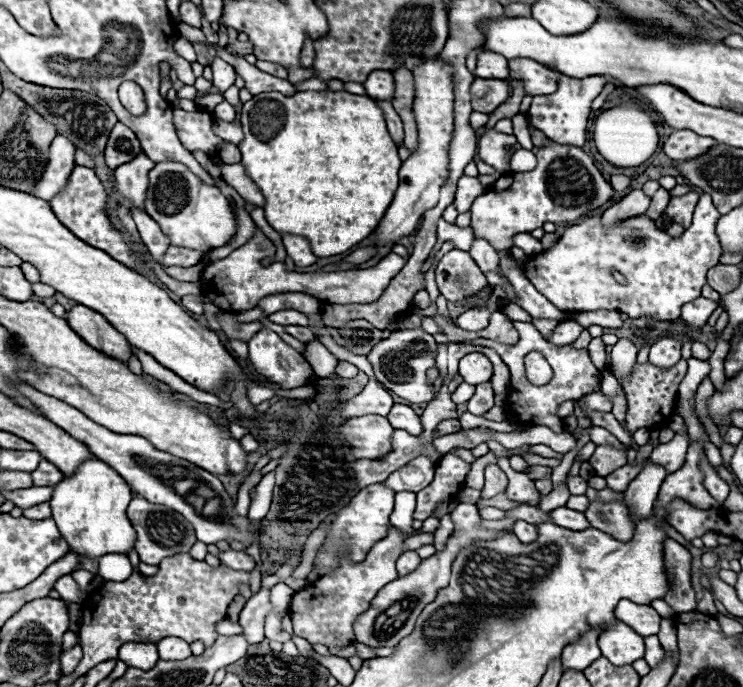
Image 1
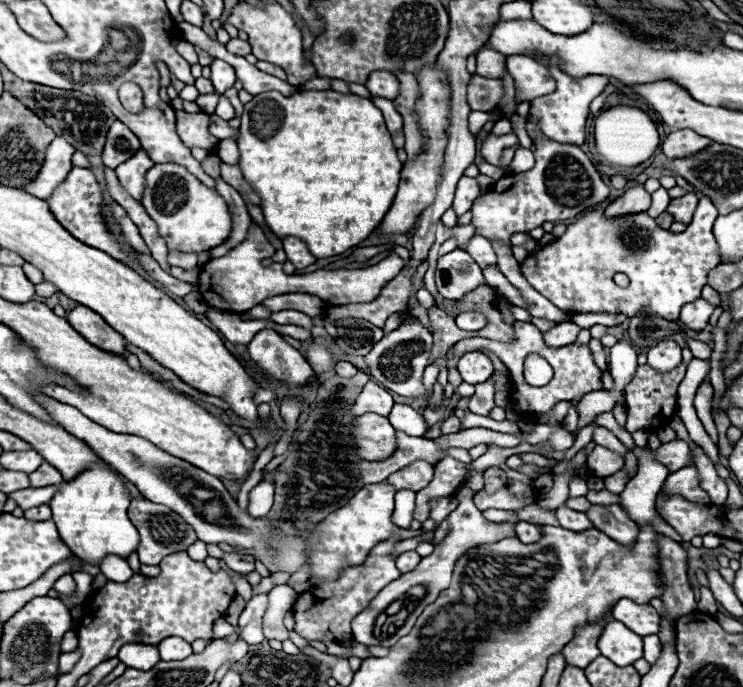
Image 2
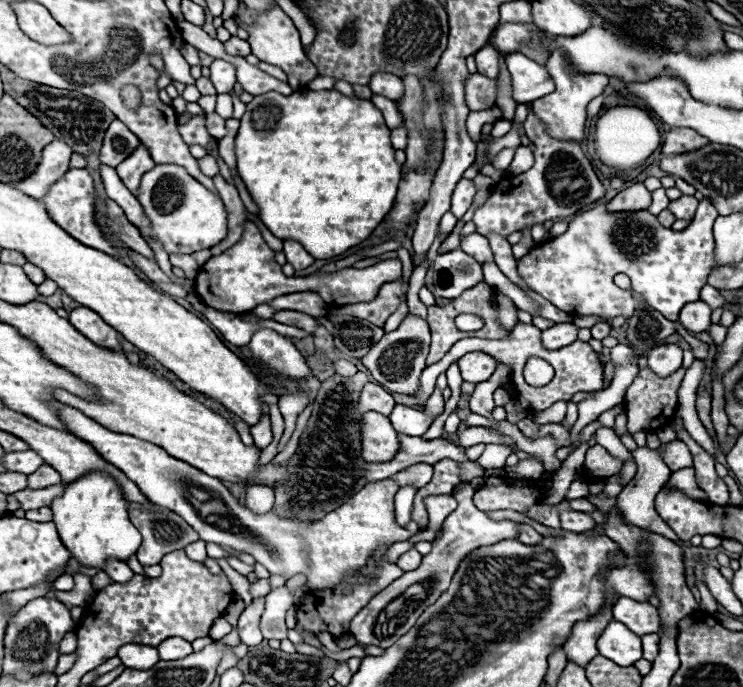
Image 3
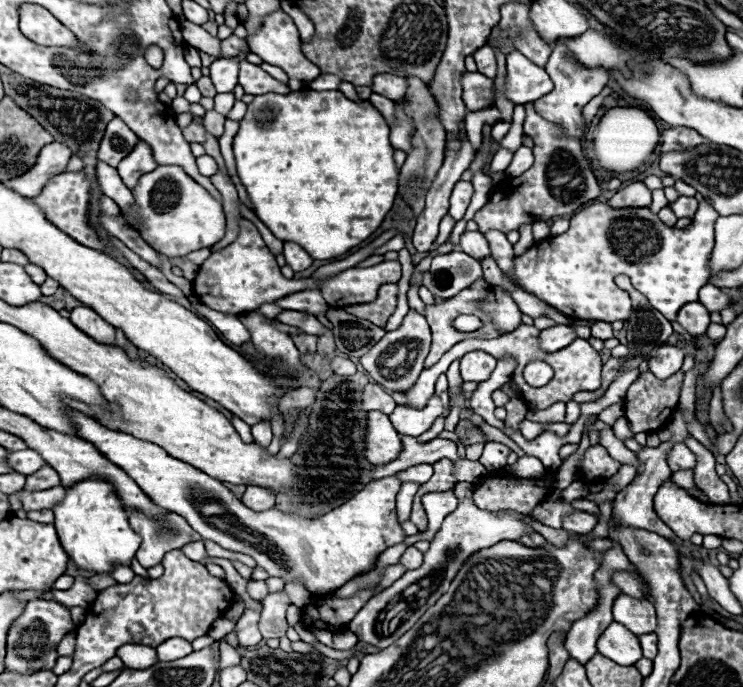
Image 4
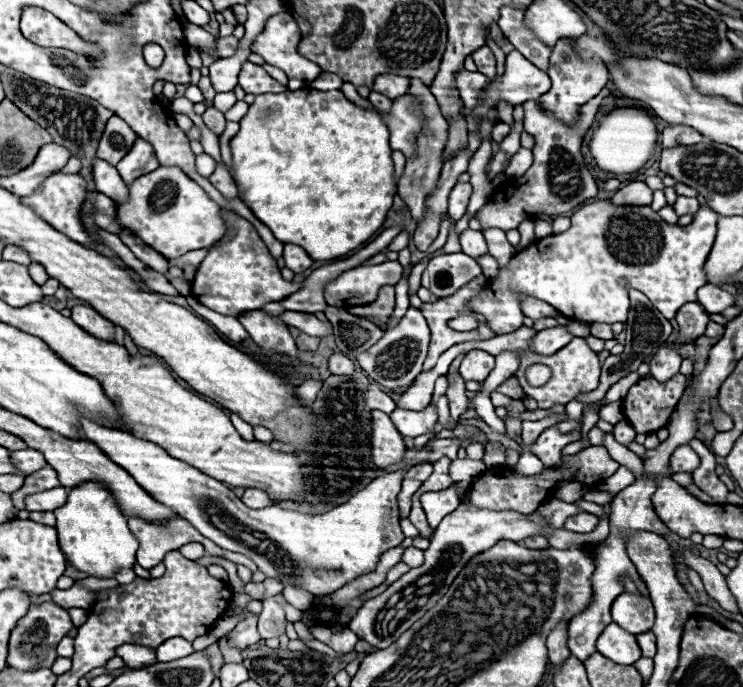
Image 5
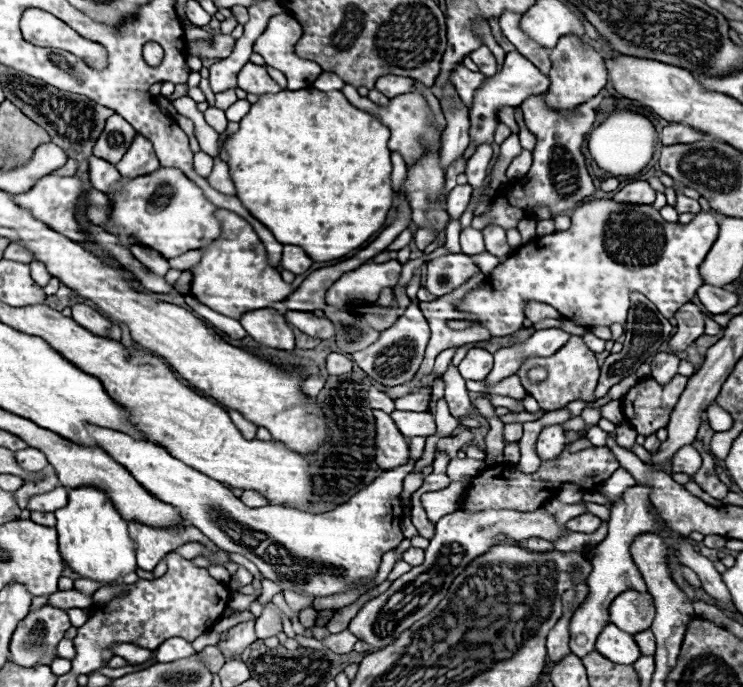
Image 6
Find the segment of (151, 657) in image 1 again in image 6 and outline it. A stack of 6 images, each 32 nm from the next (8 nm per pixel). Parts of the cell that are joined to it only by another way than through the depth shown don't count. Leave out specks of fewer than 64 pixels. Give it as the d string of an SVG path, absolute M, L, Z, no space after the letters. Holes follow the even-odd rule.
M120 642L120 644L112 644L110 650L112 650L114 656L122 656L122 658L128 660L132 666L142 664L142 662L146 662L146 660L152 656L152 650L146 650L146 648L140 648L140 646L136 646L136 644L128 644L128 642L124 642L124 644L122 644L122 642Z

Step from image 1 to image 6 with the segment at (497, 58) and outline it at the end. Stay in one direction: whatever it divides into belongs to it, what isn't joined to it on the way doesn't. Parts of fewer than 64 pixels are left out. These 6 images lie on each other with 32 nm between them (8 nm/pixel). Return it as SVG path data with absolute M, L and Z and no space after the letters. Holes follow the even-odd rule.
M480 46L478 50L474 50L472 54L470 54L470 58L478 64L478 68L480 68L480 72L484 74L484 76L494 76L496 74L496 58L494 58L494 54L486 48L486 46Z

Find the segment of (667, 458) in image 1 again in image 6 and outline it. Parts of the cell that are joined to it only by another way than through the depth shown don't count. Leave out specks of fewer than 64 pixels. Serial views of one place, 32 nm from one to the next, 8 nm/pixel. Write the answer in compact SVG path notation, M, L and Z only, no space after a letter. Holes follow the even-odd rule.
M682 446L674 456L672 456L672 472L684 472L690 478L694 478L696 470L702 466L700 454L692 446Z

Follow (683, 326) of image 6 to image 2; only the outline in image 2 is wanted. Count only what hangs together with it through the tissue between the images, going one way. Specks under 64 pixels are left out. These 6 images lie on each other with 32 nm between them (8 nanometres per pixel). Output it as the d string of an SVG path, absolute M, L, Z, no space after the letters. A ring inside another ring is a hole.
M698 298L686 306L682 306L682 312L680 312L680 322L684 324L684 328L688 330L694 330L694 332L700 332L708 326L708 320L710 320L710 314L712 314L714 306L708 304L706 300Z

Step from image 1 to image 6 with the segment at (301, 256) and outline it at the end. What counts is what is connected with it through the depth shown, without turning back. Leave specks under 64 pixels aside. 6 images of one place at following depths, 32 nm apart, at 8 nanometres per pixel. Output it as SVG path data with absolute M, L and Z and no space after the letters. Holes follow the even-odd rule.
M284 246L284 252L282 252L282 268L284 270L302 274L310 266L312 266L312 260L306 256L306 252L300 246Z

